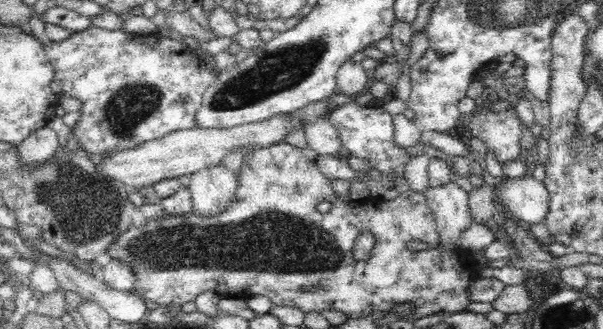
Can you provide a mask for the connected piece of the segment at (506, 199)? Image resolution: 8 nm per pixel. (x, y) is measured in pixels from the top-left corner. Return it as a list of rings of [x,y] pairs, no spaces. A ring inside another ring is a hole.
[[[533,176],[503,177],[495,181],[495,190],[509,217],[528,227],[544,224],[550,196],[545,185]]]

